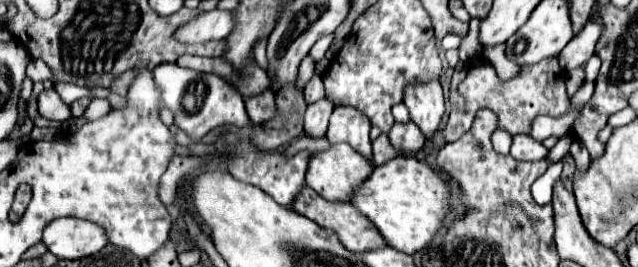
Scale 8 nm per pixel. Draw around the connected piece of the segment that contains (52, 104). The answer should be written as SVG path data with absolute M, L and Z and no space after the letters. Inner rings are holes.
M49 88L49 90L43 90L39 96L39 114L47 120L67 122L71 118L71 108L61 100L55 88Z

